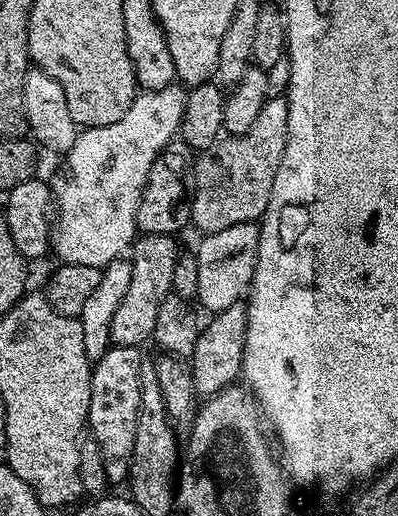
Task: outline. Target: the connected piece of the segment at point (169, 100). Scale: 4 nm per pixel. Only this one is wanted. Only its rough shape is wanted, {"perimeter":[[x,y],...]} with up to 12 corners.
{"perimeter":[[187,91],[139,93],[77,135],[60,166],[52,250],[101,268],[136,210]]}

